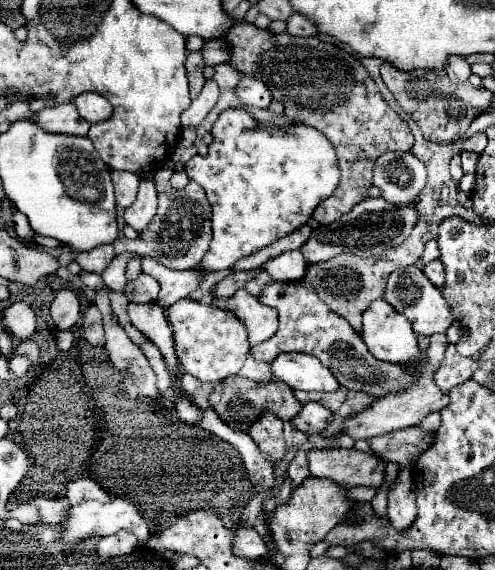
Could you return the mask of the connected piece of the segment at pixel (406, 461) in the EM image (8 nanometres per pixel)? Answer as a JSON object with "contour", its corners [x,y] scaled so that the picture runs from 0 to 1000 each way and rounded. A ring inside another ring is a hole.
{"contour":[[[848,751],[796,754],[776,765],[752,768],[752,793],[764,796],[776,811],[800,811],[808,821],[828,821],[840,814],[844,800],[869,786],[877,775],[873,758],[857,758]]]}

